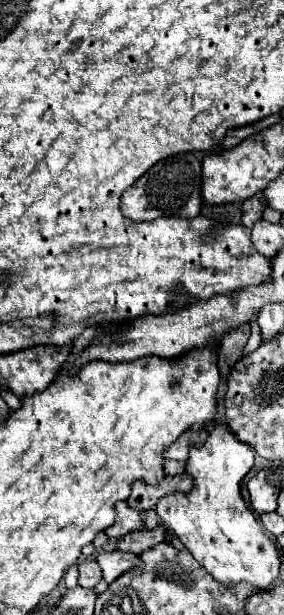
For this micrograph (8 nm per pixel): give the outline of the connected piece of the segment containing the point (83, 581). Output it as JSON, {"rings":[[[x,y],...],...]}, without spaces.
{"rings":[[[85,560],[79,564],[79,586],[83,588],[95,588],[95,584],[101,580],[101,570],[99,566],[93,566],[91,560]]]}

